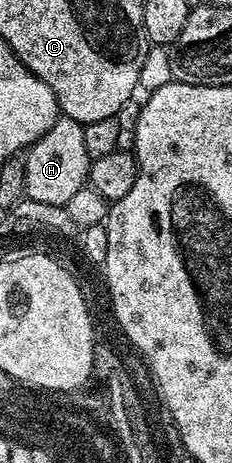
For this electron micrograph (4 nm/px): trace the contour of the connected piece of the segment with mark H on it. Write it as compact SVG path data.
M59 116L54 126L48 130L39 141L25 150L24 160L26 162L26 197L40 203L52 203L53 205L64 205L76 191L80 191L87 184L90 176L91 157L84 147L84 127L79 121L70 117Z

